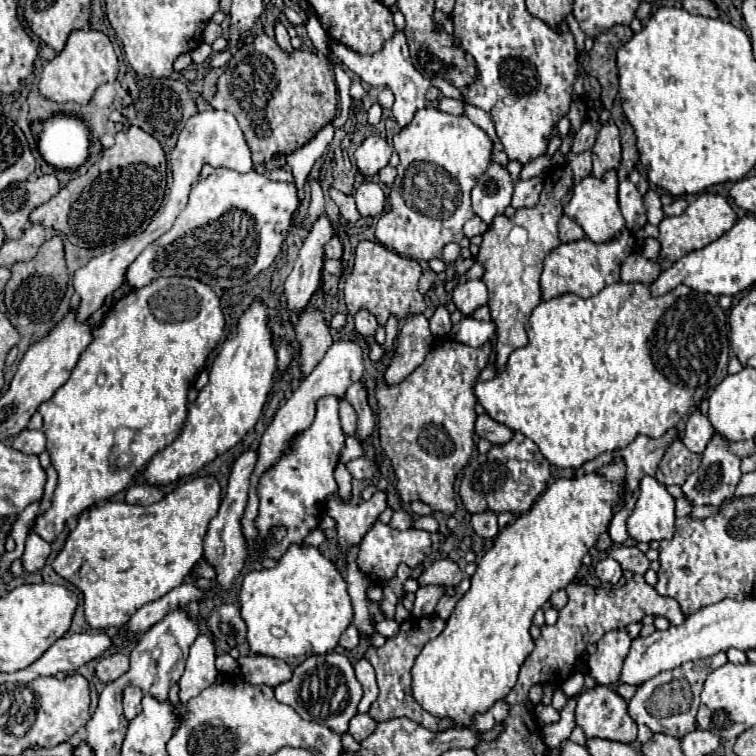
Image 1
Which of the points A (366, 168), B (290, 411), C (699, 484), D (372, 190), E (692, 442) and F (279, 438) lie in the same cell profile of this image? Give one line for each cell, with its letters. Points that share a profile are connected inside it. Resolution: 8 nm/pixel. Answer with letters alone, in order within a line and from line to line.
A
B F
C
D
E

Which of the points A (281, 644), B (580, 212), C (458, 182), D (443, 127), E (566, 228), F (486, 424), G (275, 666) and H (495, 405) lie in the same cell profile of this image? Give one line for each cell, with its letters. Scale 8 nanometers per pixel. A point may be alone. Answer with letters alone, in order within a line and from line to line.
A
B
C D
E
F
G
H

